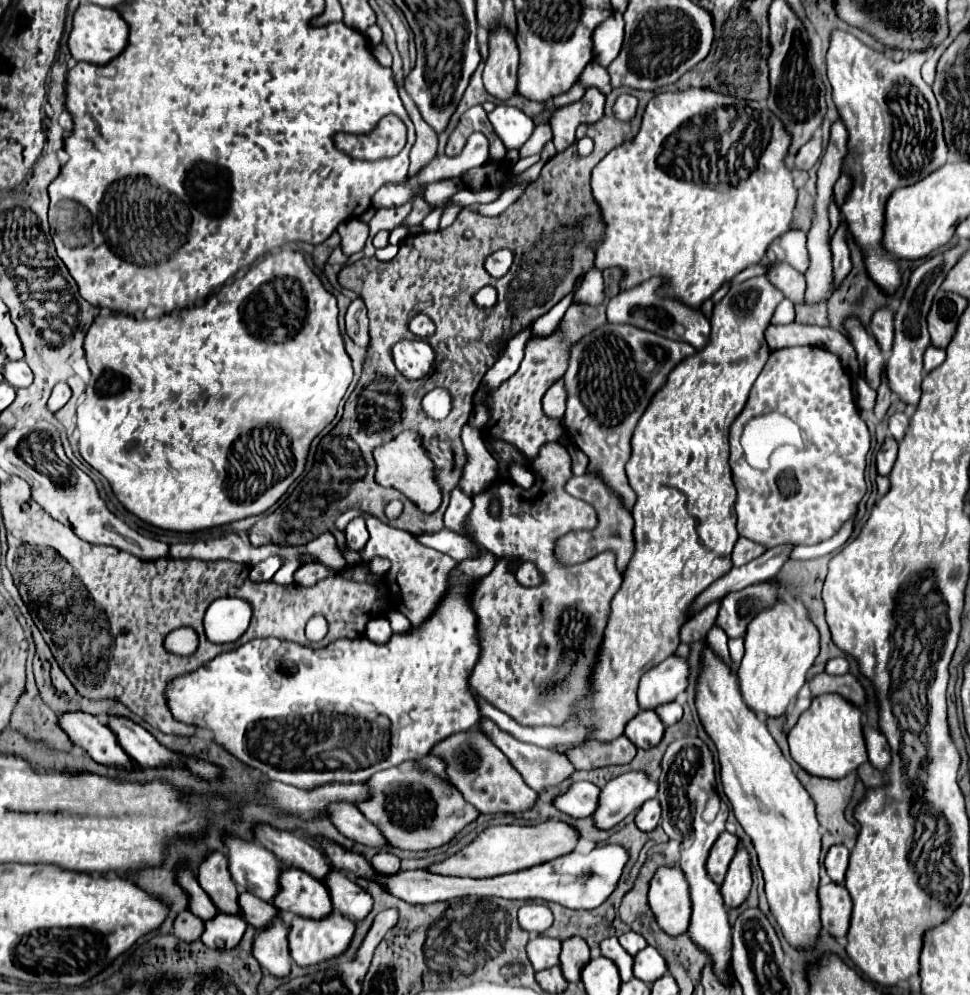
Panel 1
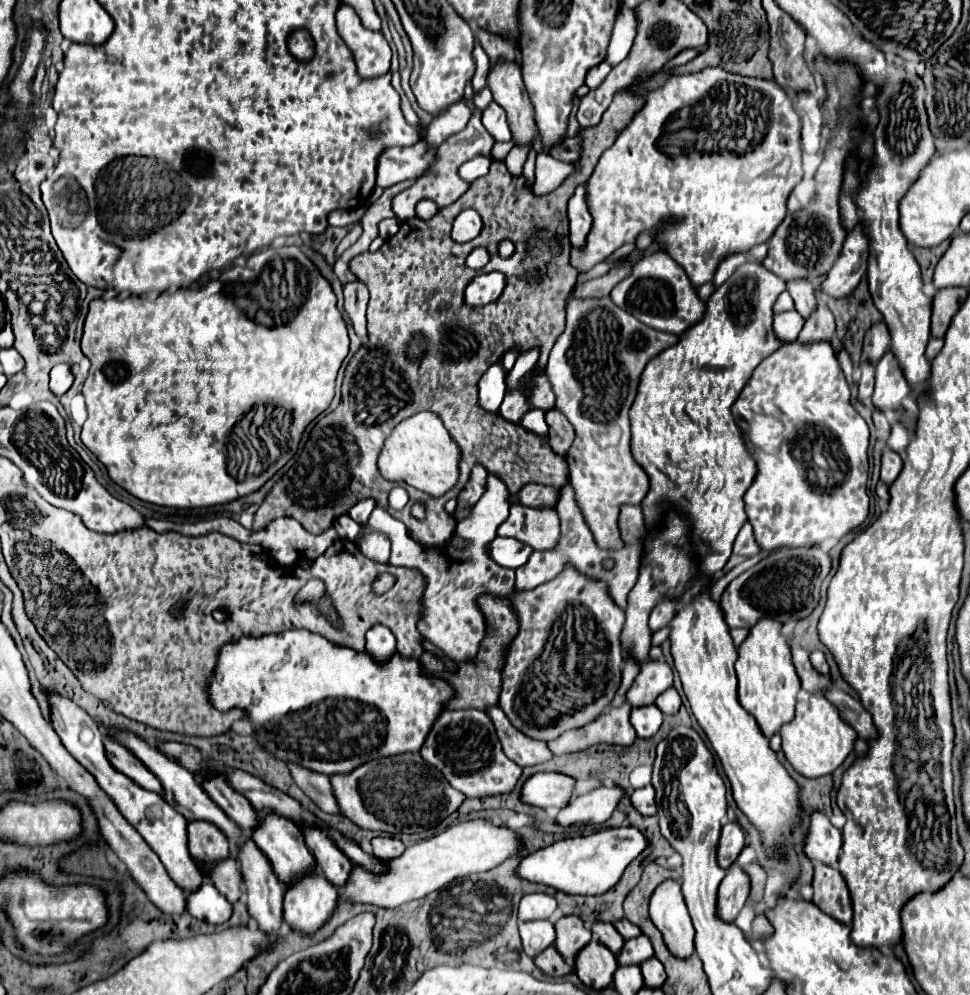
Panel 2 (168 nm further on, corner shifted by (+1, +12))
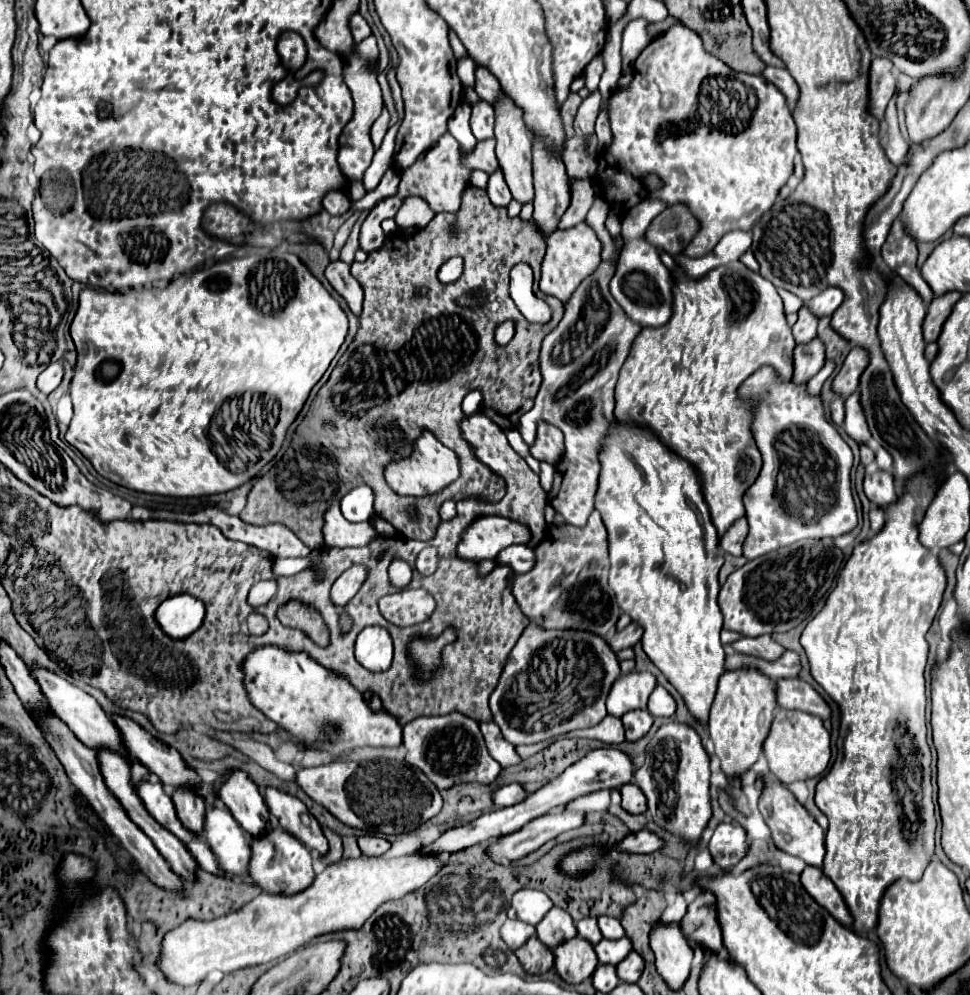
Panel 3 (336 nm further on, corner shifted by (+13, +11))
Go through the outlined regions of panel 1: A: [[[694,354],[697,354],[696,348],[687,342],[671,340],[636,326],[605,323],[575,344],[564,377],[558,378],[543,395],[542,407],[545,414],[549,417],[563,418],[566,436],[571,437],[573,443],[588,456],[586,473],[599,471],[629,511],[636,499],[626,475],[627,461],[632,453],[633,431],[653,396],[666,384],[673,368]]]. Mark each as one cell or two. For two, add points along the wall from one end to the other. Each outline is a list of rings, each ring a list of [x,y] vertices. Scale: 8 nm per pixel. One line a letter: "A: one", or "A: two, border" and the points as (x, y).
A: two, border (564, 377), (564, 388), (567, 396), (563, 417)

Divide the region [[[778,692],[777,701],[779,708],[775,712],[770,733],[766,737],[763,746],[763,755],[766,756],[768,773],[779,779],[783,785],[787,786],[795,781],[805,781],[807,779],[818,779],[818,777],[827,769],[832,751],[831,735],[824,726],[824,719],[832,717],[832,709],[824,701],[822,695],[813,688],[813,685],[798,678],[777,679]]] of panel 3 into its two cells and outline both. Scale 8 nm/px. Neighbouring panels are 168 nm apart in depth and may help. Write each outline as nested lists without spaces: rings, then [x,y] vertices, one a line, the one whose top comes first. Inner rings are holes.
[[[798,678],[777,679],[779,708],[810,713],[820,719],[830,719],[832,709],[813,685]]]
[[[777,708],[770,733],[763,746],[768,773],[787,786],[795,781],[818,779],[827,769],[832,751],[831,735],[824,726],[824,720],[810,713],[795,709]]]

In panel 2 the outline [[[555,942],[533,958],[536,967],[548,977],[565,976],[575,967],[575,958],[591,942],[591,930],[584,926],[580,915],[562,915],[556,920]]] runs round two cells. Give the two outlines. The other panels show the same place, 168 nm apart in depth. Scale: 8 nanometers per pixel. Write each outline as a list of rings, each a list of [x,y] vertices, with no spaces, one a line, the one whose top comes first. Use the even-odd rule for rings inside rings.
[[[576,914],[562,915],[560,920],[556,920],[554,928],[554,947],[571,967],[575,967],[578,952],[591,942],[591,930],[584,926],[582,917]]]
[[[554,945],[536,955],[533,961],[536,967],[540,968],[548,977],[565,976],[573,970],[573,967],[564,960]]]

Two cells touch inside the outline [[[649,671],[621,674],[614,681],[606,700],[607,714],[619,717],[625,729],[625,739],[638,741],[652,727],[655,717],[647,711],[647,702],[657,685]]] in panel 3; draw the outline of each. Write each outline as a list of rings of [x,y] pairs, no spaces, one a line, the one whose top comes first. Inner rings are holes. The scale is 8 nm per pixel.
[[[649,671],[621,674],[614,681],[606,700],[607,714],[622,717],[628,711],[647,710],[647,702],[657,685],[656,677]]]
[[[636,709],[628,711],[628,713],[619,717],[625,729],[625,739],[628,741],[638,741],[652,727],[655,717],[650,715],[650,712],[644,709]]]

